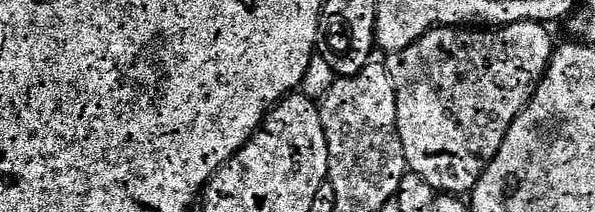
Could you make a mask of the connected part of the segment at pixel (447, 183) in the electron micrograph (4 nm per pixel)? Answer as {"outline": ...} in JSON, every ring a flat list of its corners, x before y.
{"outline":[[520,21,514,25,502,25,497,28,489,27,438,27,428,29,423,36,415,39,411,47,403,47,403,51,390,53,387,57,387,68,391,79,395,83,397,92,397,130,399,139,403,143,403,155,408,172,419,175,431,183,431,187,441,193,455,193,458,195,472,194,474,187,479,183,483,171,495,159,499,147,503,147,505,132,515,123,517,116,525,109,525,104,533,98,533,92,537,84,545,76,545,68,553,58,555,41,549,38,549,33,544,24,540,21]]}

